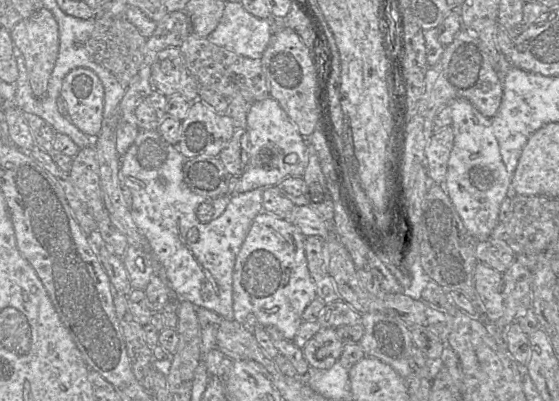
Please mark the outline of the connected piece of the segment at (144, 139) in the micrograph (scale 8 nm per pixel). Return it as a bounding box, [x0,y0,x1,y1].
[120,130,263,320]

